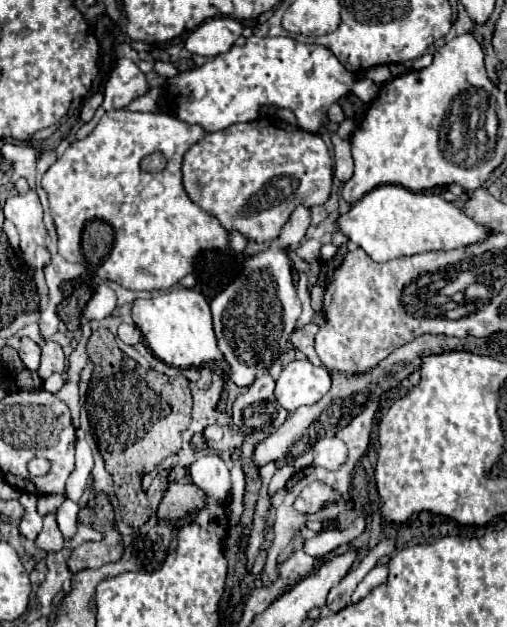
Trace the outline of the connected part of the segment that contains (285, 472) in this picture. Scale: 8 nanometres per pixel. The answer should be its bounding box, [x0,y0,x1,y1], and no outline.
[269,464,297,494]

